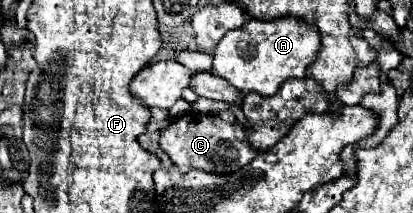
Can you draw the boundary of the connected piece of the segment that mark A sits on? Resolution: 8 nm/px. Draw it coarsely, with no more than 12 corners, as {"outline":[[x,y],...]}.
{"outline":[[249,20],[215,48],[213,74],[275,96],[305,78],[319,32]]}

